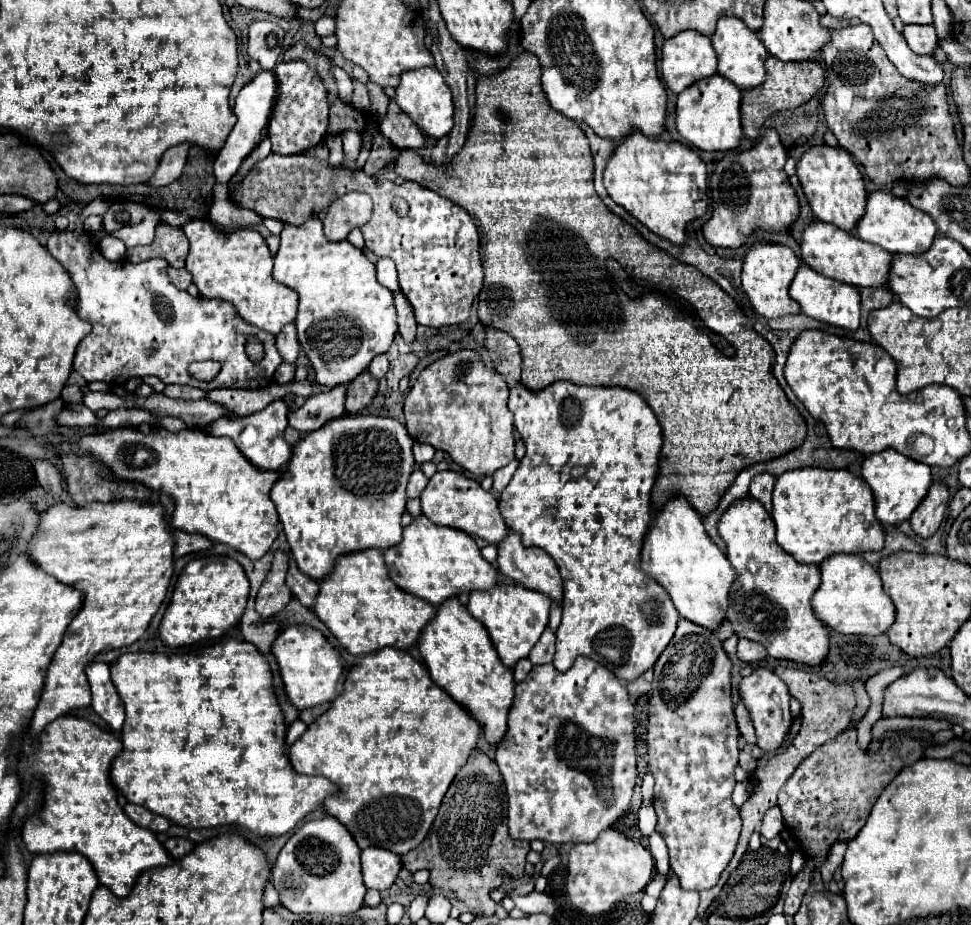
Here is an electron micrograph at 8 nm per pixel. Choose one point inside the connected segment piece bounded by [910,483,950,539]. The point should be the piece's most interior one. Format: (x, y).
(927, 518)

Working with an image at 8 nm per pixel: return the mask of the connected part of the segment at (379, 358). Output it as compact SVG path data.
M376 355L368 367L368 371L374 375L374 377L384 377L386 371L388 371L388 359L386 355Z

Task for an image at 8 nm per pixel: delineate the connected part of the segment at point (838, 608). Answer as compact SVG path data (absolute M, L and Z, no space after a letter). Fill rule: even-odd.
M846 555L830 557L820 565L822 585L812 597L814 613L824 621L832 631L844 635L882 635L896 619L896 607L892 599L884 593L878 571L864 561L862 555Z

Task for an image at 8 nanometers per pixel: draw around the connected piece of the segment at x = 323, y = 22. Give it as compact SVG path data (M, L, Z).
M322 17L320 21L316 21L316 33L318 33L318 37L332 35L334 31L336 31L336 21L334 21L334 17Z

